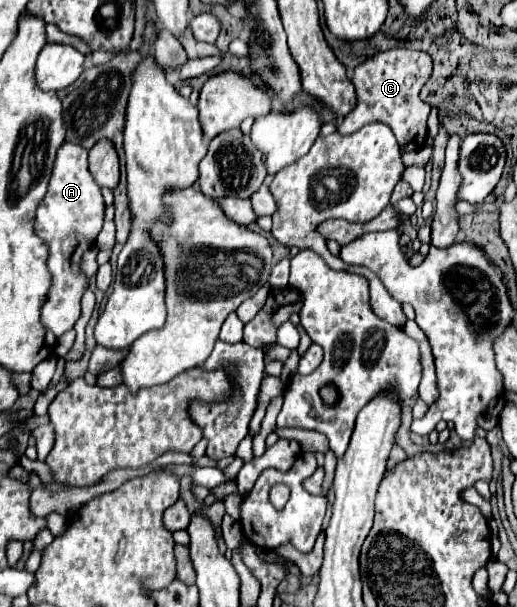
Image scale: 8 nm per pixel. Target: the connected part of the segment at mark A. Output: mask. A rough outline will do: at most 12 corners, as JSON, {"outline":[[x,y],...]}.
{"outline":[[58,149],[36,233],[50,247],[42,323],[60,337],[80,317],[82,253],[104,199],[88,151]]}

